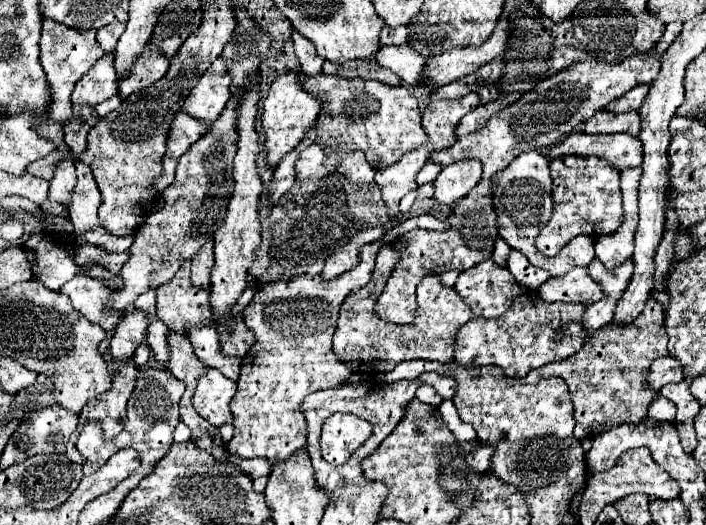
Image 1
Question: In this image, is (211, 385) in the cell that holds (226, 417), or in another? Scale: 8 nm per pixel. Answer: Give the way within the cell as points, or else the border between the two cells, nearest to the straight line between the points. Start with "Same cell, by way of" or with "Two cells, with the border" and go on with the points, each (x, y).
Same cell, by way of (216, 408)

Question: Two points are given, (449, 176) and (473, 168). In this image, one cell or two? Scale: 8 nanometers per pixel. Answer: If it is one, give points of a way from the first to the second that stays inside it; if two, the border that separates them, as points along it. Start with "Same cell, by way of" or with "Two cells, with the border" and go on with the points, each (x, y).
Same cell, by way of (463, 173)

